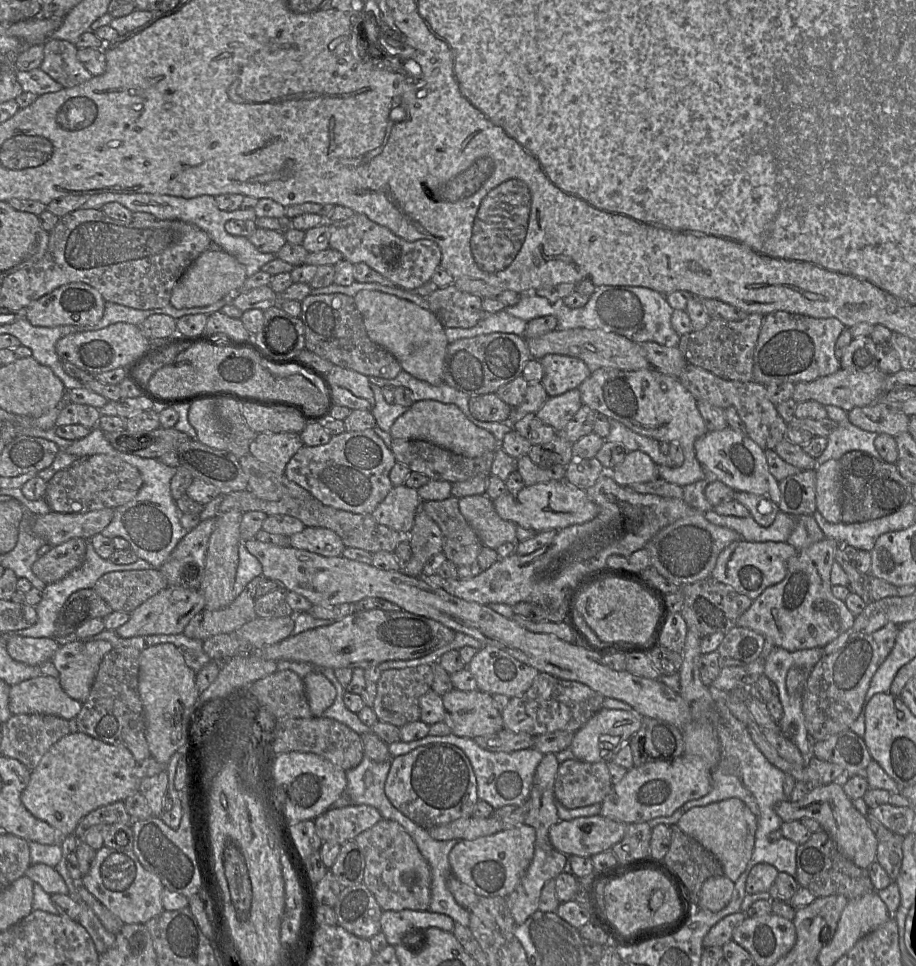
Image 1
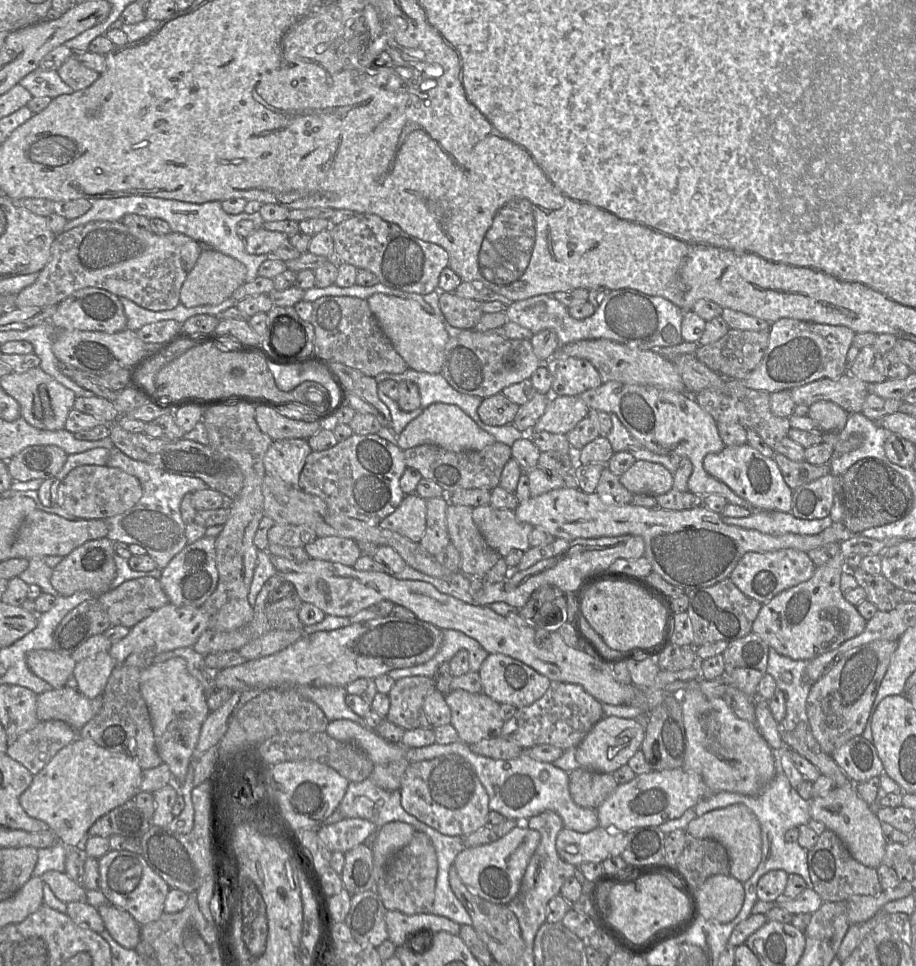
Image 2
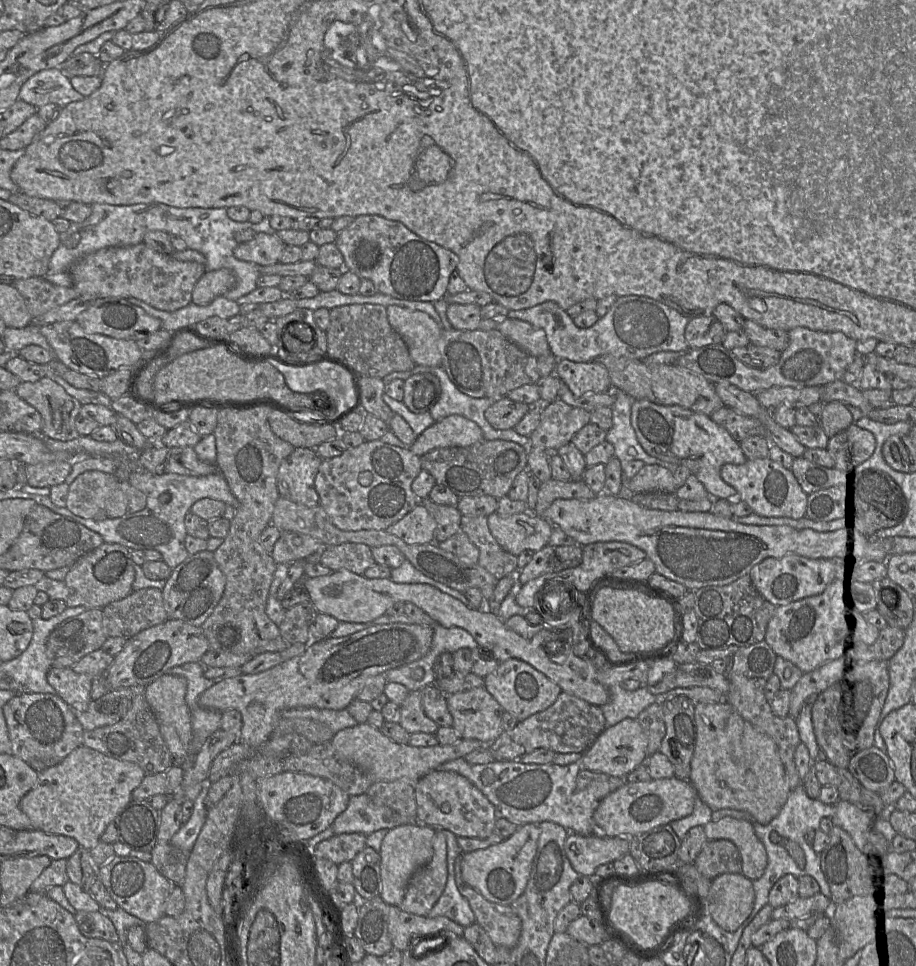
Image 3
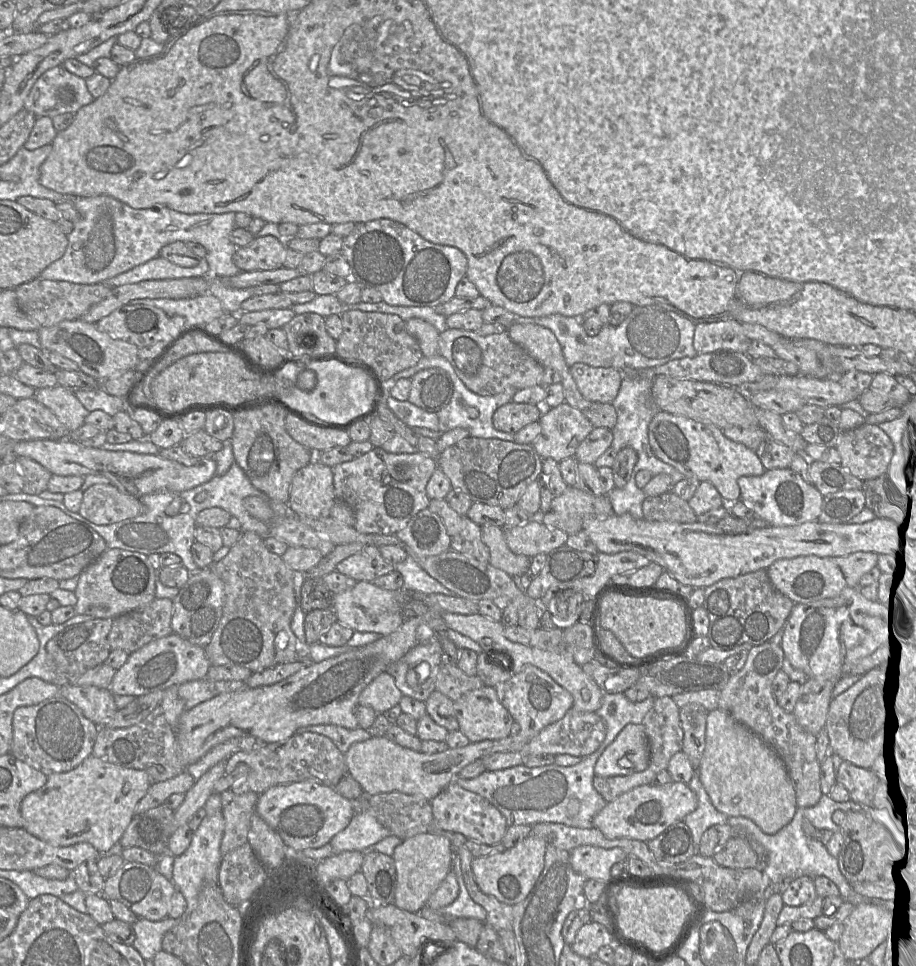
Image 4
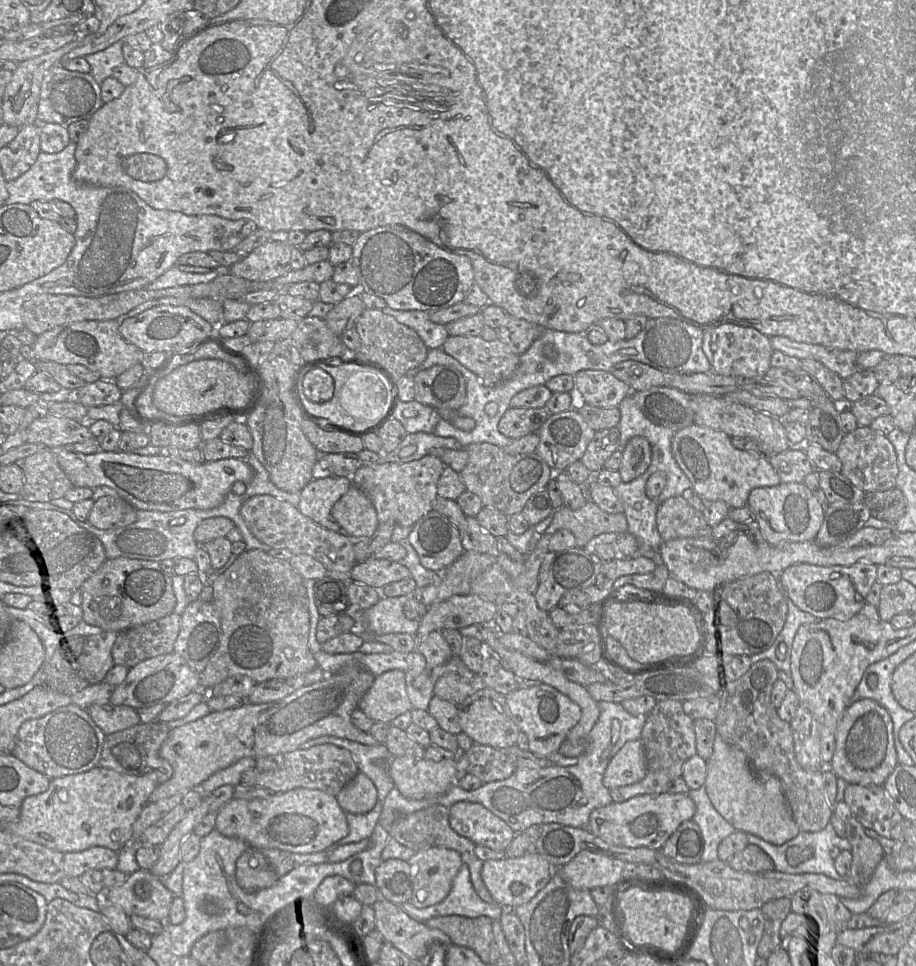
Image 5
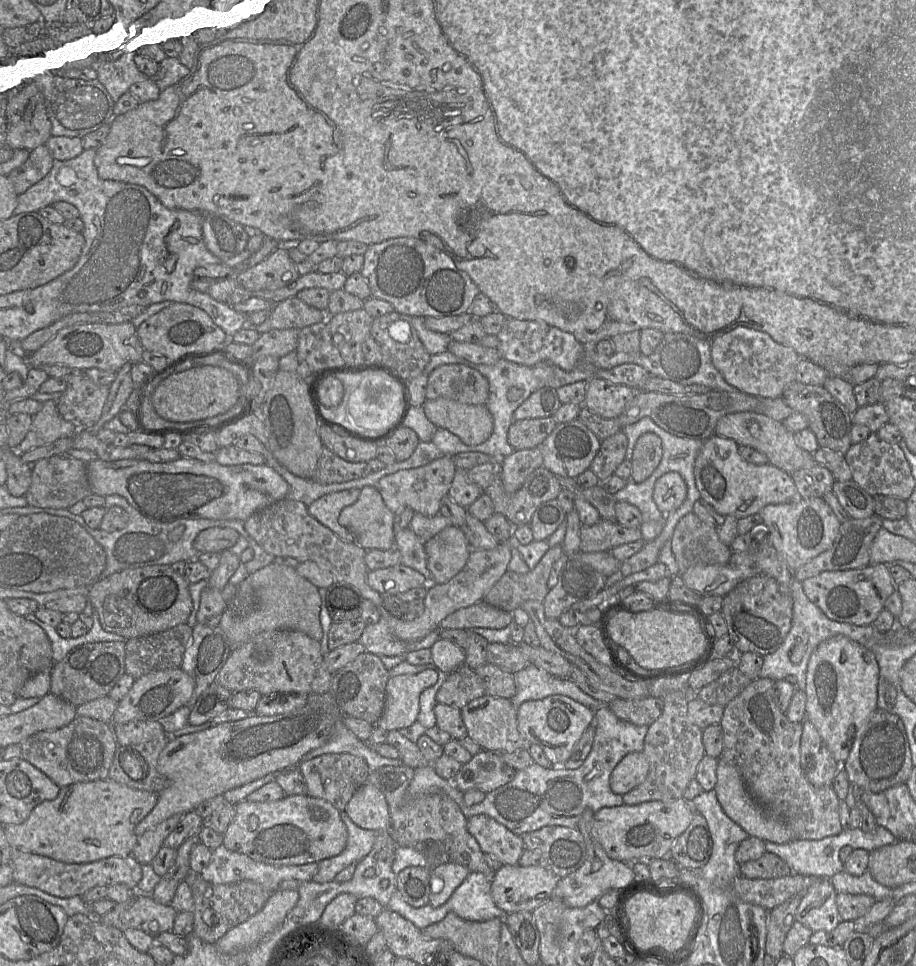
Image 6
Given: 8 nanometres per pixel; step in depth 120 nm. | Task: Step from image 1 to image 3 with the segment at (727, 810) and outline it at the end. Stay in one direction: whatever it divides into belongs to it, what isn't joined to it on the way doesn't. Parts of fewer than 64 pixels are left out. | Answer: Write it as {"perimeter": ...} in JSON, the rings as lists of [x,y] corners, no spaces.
{"perimeter":[[[726,816],[708,822],[703,828],[709,840],[727,839],[738,847],[744,876],[754,881],[763,875],[768,862],[767,852],[750,821]]]}

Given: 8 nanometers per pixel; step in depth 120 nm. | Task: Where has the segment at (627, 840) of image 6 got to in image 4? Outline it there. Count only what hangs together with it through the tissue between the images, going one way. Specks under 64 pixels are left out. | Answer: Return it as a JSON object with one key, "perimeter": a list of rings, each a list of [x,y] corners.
{"perimeter":[[[672,782],[661,786],[641,785],[623,793],[606,805],[593,817],[594,828],[607,838],[630,838],[648,842],[669,826],[683,821],[698,805],[696,794],[682,782]]]}

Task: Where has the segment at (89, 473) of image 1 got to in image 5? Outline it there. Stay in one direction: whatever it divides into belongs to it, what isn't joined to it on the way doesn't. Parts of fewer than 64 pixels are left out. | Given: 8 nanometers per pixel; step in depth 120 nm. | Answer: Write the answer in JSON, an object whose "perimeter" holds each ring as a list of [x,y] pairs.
{"perimeter":[[[102,496],[94,501],[88,522],[102,530],[115,529],[136,521],[137,510],[120,496]]]}

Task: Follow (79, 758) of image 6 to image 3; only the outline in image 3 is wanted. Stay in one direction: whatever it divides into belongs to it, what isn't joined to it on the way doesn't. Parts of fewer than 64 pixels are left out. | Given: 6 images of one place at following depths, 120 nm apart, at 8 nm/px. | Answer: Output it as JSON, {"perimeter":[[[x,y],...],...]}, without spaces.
{"perimeter":[[[17,693],[3,706],[3,713],[11,741],[11,754],[37,772],[59,764],[83,744],[85,729],[76,718],[73,708],[58,695]]]}

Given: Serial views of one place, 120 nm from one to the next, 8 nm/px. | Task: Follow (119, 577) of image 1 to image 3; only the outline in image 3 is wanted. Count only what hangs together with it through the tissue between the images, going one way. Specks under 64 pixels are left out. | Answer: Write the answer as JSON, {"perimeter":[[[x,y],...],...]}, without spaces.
{"perimeter":[[[155,587],[133,590],[125,598],[111,602],[101,610],[106,638],[124,637],[128,640],[168,619],[162,591]]]}

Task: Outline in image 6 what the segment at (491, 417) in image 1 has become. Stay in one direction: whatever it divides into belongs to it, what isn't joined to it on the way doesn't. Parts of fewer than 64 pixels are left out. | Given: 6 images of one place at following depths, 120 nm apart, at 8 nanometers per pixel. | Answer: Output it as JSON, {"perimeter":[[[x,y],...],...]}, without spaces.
{"perimeter":[[[553,417],[515,420],[507,437],[515,450],[539,447],[557,426]]]}

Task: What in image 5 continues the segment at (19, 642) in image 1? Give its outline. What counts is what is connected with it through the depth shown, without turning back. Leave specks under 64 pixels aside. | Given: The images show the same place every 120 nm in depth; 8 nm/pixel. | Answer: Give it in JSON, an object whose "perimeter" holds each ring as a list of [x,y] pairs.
{"perimeter":[[[111,702],[104,705],[92,705],[87,712],[106,735],[141,723],[136,710],[124,705],[114,705]]]}

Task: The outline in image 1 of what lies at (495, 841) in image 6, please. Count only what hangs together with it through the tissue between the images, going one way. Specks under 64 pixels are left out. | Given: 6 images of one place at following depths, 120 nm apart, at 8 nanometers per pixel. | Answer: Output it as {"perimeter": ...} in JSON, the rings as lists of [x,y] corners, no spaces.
{"perimeter":[[[430,743],[393,757],[385,781],[385,794],[395,808],[426,829],[473,816],[479,800],[471,762],[451,743]]]}

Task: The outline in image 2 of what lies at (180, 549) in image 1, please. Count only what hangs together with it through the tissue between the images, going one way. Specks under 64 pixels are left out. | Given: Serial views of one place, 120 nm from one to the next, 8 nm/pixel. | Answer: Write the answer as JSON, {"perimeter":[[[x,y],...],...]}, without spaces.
{"perimeter":[[[205,535],[193,543],[186,544],[161,571],[159,581],[171,604],[177,607],[201,608],[215,591],[219,580],[215,542],[216,537]]]}

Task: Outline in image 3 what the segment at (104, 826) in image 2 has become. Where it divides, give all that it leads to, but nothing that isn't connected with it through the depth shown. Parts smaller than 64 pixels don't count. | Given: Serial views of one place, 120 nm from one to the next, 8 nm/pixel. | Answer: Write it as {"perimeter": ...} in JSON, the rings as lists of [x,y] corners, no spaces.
{"perimeter":[[[132,799],[106,827],[101,841],[121,842],[133,849],[151,852],[158,842],[160,811],[146,800]]]}

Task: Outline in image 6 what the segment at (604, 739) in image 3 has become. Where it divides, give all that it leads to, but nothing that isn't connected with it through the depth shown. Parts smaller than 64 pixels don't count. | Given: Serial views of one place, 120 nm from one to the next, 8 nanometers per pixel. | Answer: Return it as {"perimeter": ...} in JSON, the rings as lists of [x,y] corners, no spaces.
{"perimeter":[[[643,752],[628,753],[613,769],[609,779],[610,788],[622,796],[642,784],[648,772],[649,763]]]}

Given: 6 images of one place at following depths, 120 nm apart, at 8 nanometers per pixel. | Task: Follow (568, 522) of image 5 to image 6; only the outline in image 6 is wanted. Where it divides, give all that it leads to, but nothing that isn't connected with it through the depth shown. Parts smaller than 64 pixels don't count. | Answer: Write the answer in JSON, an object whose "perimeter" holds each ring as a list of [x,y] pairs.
{"perimeter":[[[601,519],[598,523],[580,528],[580,552],[601,552],[610,551],[612,548],[642,540],[640,528],[624,527],[617,522]]]}

